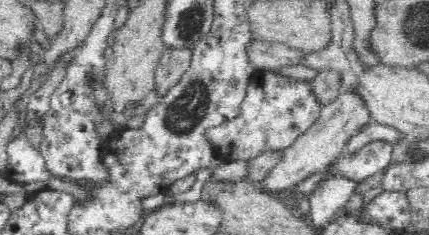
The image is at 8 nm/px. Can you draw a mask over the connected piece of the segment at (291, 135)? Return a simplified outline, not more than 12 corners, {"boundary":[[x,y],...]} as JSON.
{"boundary":[[258,70],[204,129],[220,162],[291,146],[323,108],[311,81]]}

